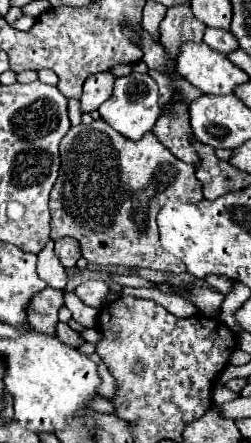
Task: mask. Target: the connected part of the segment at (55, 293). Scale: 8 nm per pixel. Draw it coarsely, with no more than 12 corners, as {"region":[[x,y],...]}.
{"region":[[64,290],[38,292],[28,310],[30,326],[56,336]]}

